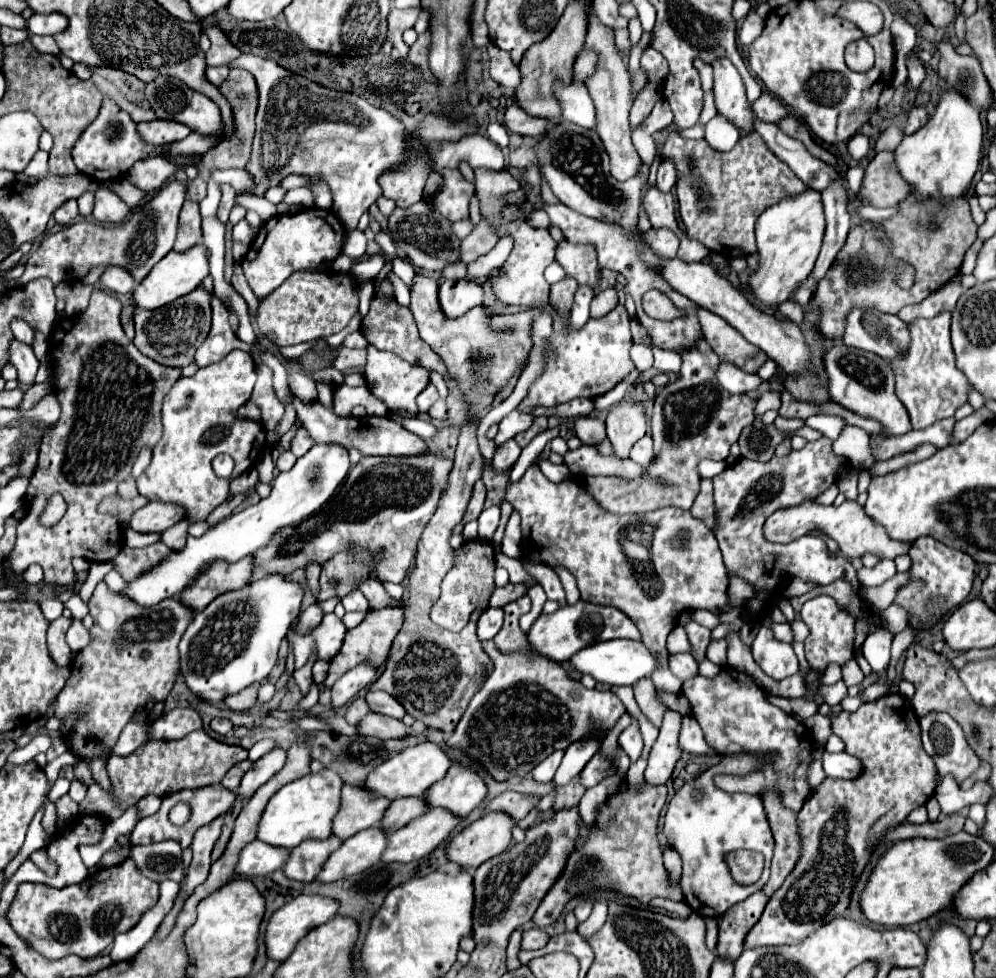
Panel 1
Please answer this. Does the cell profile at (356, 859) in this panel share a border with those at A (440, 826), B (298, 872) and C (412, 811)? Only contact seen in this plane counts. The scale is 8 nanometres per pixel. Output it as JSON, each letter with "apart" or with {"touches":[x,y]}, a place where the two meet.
{"A":{"touches":[385,847]},"B":{"touches":[327,858]},"C":{"touches":[384,830]}}

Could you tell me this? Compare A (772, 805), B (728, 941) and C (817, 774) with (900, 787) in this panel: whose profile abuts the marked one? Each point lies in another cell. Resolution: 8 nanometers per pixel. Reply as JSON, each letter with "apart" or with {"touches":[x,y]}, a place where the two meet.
{"A":{"touches":[799,852]},"B":{"touches":[755,924]},"C":{"touches":[820,783]}}

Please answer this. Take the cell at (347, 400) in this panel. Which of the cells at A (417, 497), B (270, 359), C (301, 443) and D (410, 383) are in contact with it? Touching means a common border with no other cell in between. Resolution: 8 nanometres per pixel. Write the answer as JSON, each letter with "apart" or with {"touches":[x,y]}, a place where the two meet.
{"A":"apart","B":{"touches":[340,416]},"C":"apart","D":{"touches":[378,398]}}

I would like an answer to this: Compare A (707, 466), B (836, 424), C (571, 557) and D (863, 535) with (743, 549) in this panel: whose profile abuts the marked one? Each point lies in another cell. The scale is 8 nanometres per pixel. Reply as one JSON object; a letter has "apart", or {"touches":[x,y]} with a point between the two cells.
{"A":{"touches":[719,472]},"B":{"touches":[828,437]},"C":{"touches":[721,552]},"D":{"touches":[776,511]}}

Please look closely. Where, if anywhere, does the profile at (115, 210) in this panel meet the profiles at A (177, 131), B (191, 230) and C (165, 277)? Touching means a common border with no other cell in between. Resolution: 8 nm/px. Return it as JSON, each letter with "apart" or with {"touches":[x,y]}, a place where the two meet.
{"A":"apart","B":"apart","C":"apart"}

